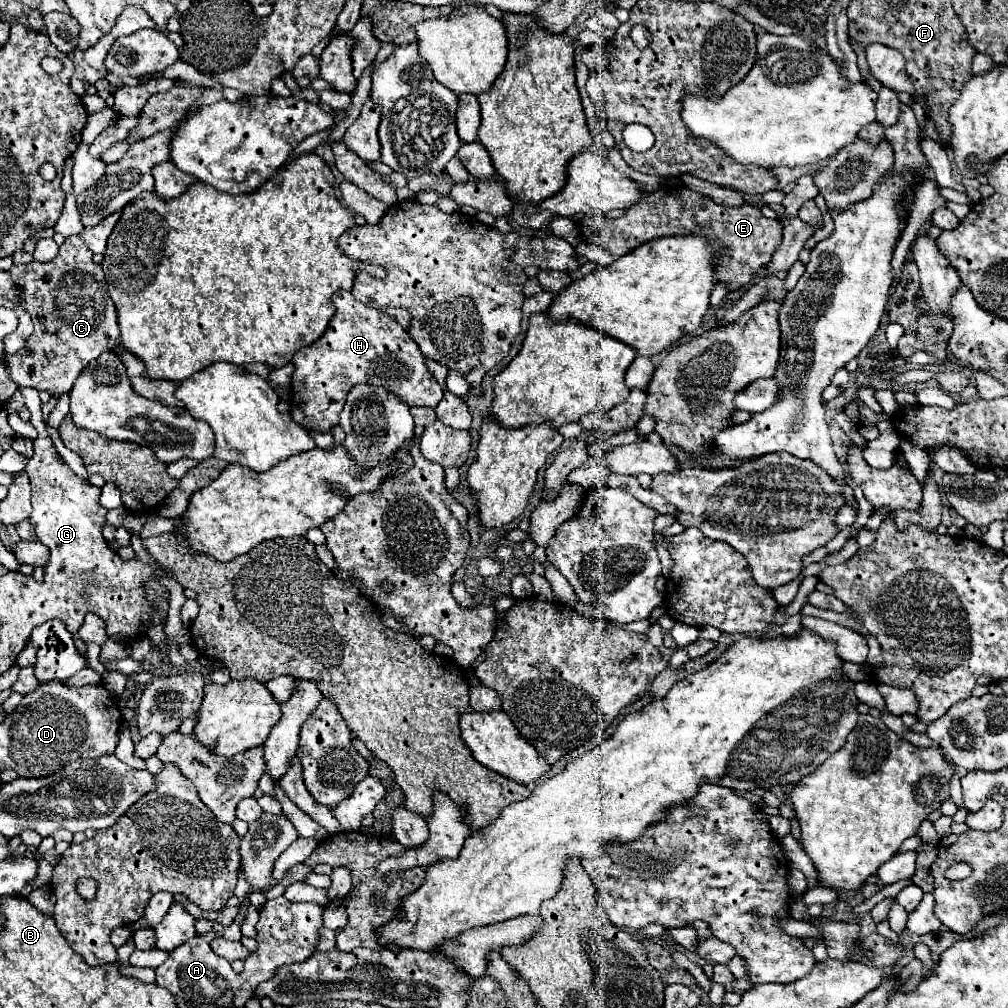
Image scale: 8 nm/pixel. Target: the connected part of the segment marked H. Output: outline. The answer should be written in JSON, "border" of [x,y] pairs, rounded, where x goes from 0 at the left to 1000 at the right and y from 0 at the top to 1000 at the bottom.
{"border":[[[343,288],[331,290],[329,300],[333,302],[333,312],[325,327],[312,341],[298,345],[290,353],[290,419],[304,429],[327,429],[337,419],[337,407],[345,387],[355,381],[381,383],[405,403],[431,405],[437,399],[440,393],[437,381],[425,369],[415,343],[389,313],[359,302]]]}

